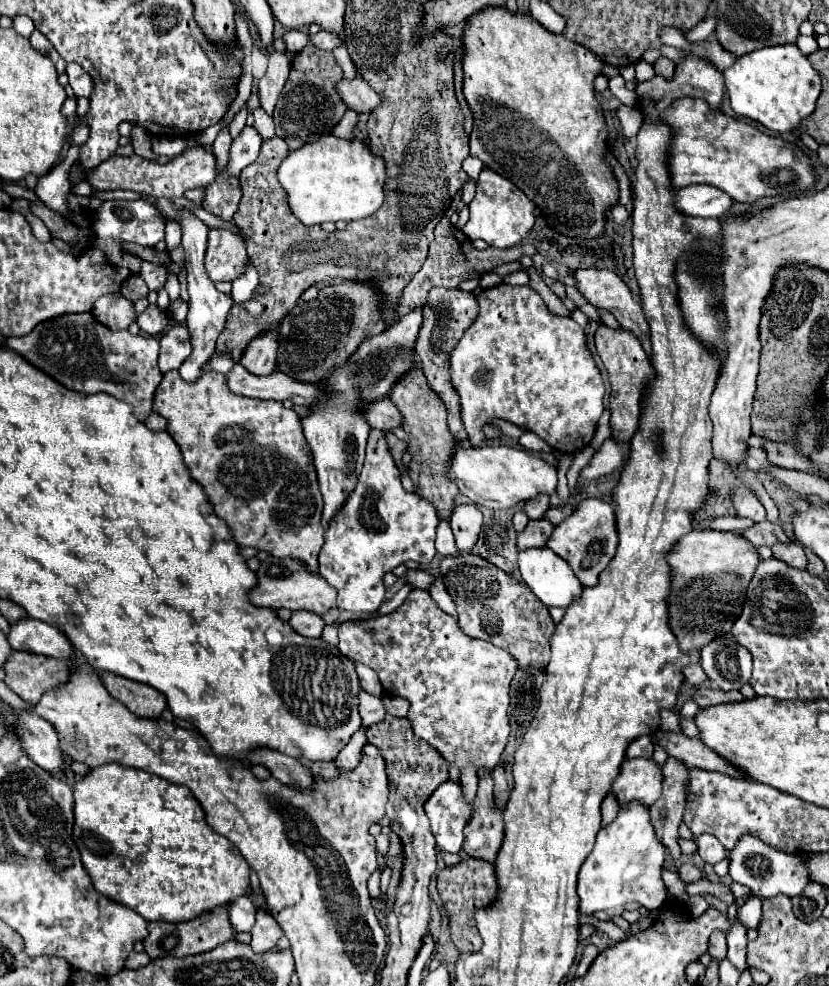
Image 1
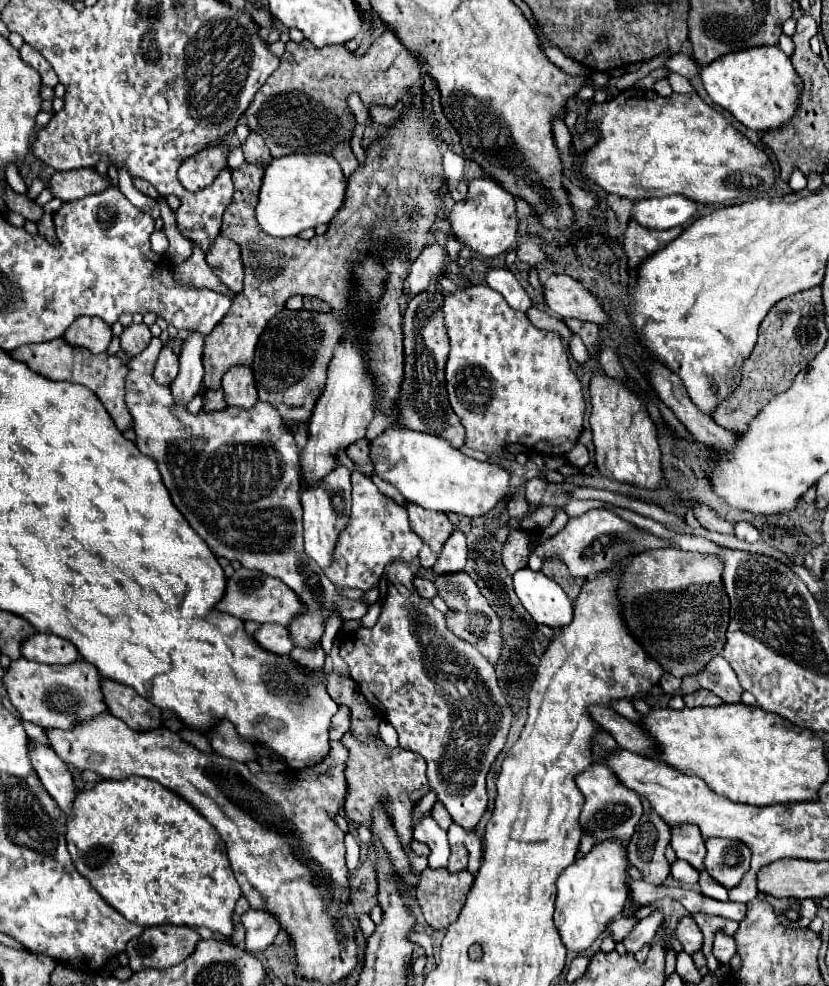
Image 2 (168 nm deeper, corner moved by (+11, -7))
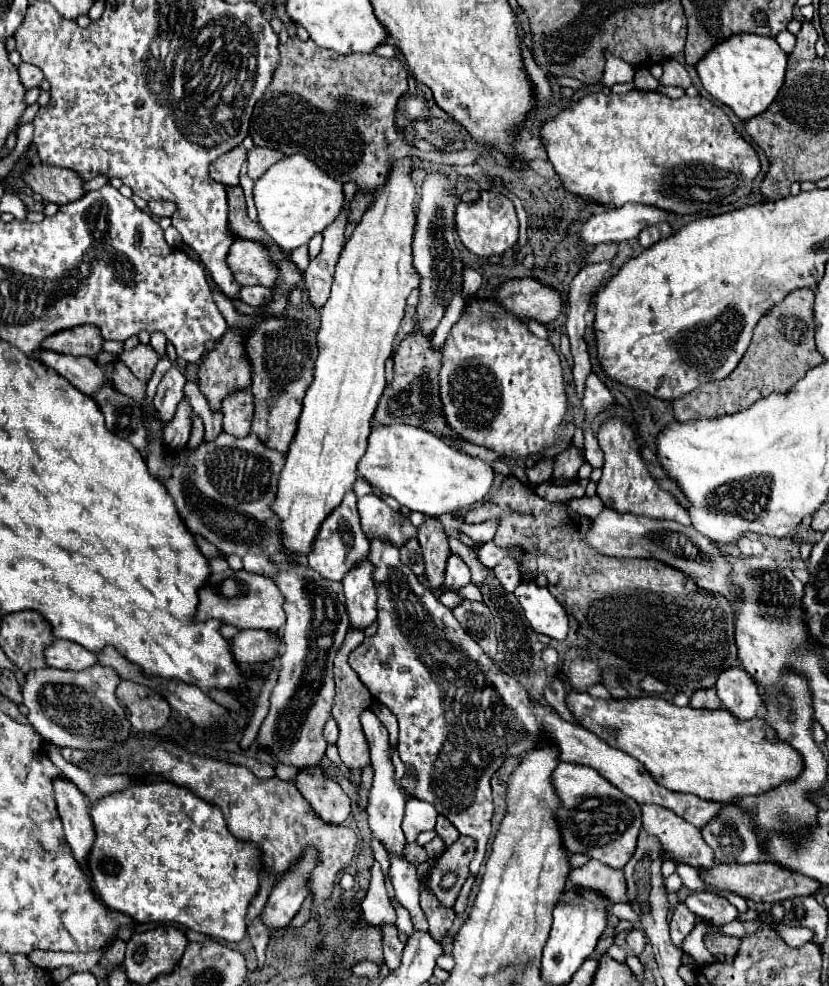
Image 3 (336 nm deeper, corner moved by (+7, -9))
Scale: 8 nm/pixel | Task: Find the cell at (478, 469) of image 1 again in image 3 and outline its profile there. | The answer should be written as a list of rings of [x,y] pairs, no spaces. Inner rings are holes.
[[[406,424],[372,426],[372,432],[368,436],[368,450],[358,464],[358,474],[364,476],[366,482],[378,488],[382,494],[396,498],[400,506],[406,506],[412,512],[422,512],[424,516],[440,516],[444,512],[458,512],[460,508],[470,508],[472,504],[480,502],[488,494],[494,482],[494,470],[490,468],[490,464],[460,454],[452,450],[448,444],[444,444],[442,440],[438,440],[434,434]]]

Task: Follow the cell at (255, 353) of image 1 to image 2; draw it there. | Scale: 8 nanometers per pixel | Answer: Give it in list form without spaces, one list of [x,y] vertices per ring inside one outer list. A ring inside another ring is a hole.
[[[232,366],[228,374],[222,378],[222,388],[226,394],[228,406],[250,408],[254,400],[258,400],[258,392],[254,386],[254,372],[250,366]]]

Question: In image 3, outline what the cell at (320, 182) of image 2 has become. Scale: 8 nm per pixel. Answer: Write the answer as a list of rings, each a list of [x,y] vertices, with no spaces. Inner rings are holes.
[[[294,154],[270,166],[268,172],[254,182],[254,202],[260,226],[282,252],[288,254],[294,248],[308,244],[314,234],[322,234],[338,218],[344,194],[342,184],[322,172],[306,156]]]

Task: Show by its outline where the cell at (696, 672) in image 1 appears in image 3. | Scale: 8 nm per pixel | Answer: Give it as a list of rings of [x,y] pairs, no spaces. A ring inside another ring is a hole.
[[[644,676],[642,682],[640,682],[640,686],[648,694],[664,694],[666,692],[666,686],[660,680],[654,680],[652,676]]]

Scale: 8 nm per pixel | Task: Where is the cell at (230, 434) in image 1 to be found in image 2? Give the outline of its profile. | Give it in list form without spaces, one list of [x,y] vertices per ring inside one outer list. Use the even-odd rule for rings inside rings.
[[[153,337],[148,347],[130,360],[130,390],[126,392],[126,404],[134,418],[136,446],[142,454],[158,462],[162,480],[172,496],[176,508],[184,514],[198,536],[210,546],[216,556],[238,560],[244,568],[264,570],[264,574],[280,578],[290,586],[298,598],[306,604],[306,614],[296,618],[288,628],[292,632],[294,644],[310,648],[314,646],[322,632],[324,620],[332,606],[338,606],[342,620],[362,618],[368,612],[366,600],[342,600],[336,596],[334,584],[326,578],[322,568],[304,552],[302,538],[302,504],[300,504],[300,450],[292,432],[278,410],[268,402],[256,402],[250,410],[236,406],[208,412],[200,410],[192,414],[184,404],[176,404],[168,386],[160,386],[152,378],[152,368],[163,345],[159,337]]]

